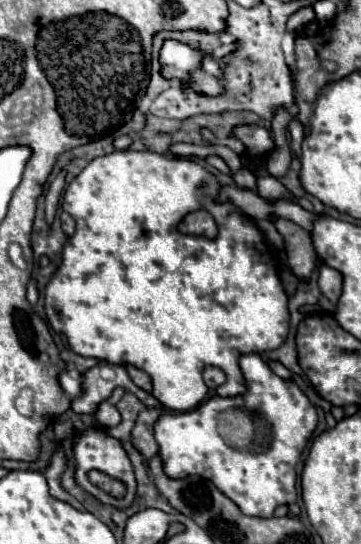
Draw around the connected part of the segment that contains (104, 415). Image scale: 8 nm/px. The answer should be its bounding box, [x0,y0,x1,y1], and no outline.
[94,402,120,428]

